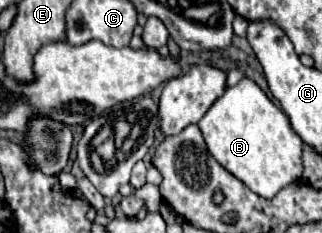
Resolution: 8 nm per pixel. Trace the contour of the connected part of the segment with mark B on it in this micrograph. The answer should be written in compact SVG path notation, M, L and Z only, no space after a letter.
M242 78L210 106L198 122L204 134L208 152L252 192L262 198L272 198L278 190L302 178L302 140L292 130L288 116L260 90L260 86Z

